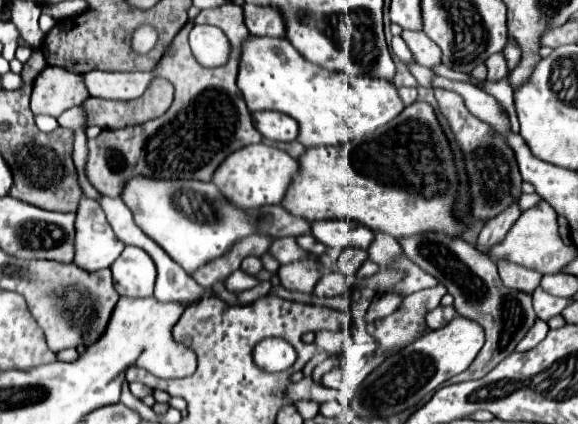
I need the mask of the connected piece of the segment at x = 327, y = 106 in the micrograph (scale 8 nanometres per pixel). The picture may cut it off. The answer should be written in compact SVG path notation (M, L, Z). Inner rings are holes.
M249 37L249 41L245 43L245 47L243 47L243 55L241 55L241 63L239 63L239 77L237 77L237 87L241 89L241 93L243 93L243 99L245 99L245 103L247 103L247 107L249 107L249 111L251 113L255 113L255 111L265 111L265 109L271 109L271 111L281 111L281 113L285 113L285 115L291 115L297 123L299 123L299 143L303 143L307 149L309 147L321 147L321 145L341 145L341 143L347 143L347 141L353 141L353 139L359 139L359 137L365 137L365 135L369 135L373 129L377 129L377 127L381 127L381 125L385 125L385 123L389 123L397 113L401 113L403 111L403 103L401 103L401 99L397 97L397 89L395 89L395 85L393 83L387 83L387 81L379 81L379 79L365 79L365 77L359 78L361 75L361 71L359 71L359 75L357 77L353 77L353 75L345 75L345 73L329 73L329 71L325 71L325 69L321 69L321 67L315 67L311 61L307 61L287 39L275 39L275 37Z

